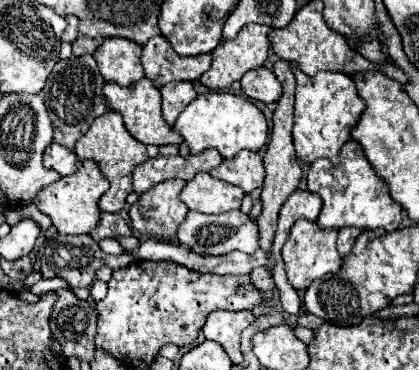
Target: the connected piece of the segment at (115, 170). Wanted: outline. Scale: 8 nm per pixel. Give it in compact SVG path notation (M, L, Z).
M107 110L103 116L99 116L89 132L85 136L81 136L81 140L75 144L75 154L79 156L79 160L95 160L101 168L101 172L105 174L105 178L111 182L111 188L101 196L99 200L99 208L101 212L119 212L125 204L125 198L133 192L133 168L137 164L143 164L149 156L147 156L147 150L145 146L135 140L129 130L125 128L123 124L123 116L119 112L113 112L113 110Z

